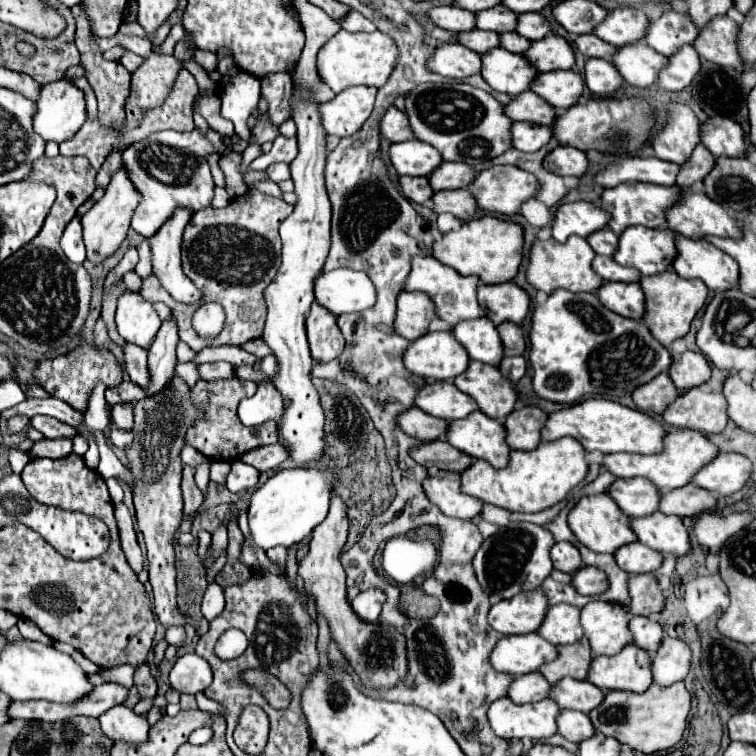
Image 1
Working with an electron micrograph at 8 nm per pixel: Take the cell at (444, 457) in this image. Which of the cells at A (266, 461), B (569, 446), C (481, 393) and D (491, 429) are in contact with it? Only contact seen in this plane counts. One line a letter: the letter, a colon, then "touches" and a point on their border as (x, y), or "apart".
A: apart
B: touches (466, 467)
C: apart
D: touches (457, 448)

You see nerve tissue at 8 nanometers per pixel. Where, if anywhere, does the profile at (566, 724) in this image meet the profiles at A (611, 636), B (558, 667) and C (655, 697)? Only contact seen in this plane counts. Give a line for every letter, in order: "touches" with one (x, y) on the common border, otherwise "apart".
A: apart
B: apart
C: touches (591, 722)

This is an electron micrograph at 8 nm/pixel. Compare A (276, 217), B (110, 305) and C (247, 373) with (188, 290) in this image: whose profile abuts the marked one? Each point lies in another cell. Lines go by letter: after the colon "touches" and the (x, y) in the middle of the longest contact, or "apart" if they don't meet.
A: touches (181, 264)
B: apart
C: apart

